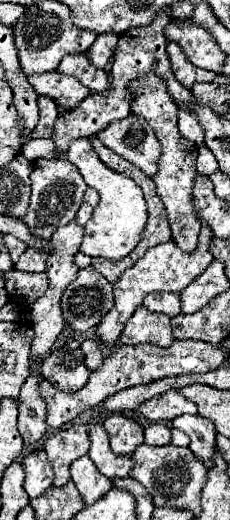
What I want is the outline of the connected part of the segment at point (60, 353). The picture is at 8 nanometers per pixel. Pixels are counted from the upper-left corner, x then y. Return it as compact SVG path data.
M59 347L55 353L45 357L41 365L41 373L61 391L73 393L79 391L91 371L83 363L83 353L79 349L63 349Z

